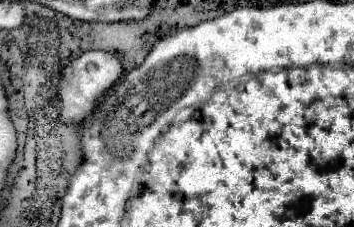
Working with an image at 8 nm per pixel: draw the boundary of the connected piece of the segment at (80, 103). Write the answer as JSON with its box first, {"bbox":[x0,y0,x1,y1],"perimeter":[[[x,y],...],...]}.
{"bbox":[57,51,125,125],"perimeter":[[[85,51],[83,55],[71,59],[63,71],[61,77],[57,81],[57,99],[61,103],[59,109],[59,117],[65,125],[77,125],[81,123],[87,115],[93,113],[95,105],[99,103],[99,99],[113,87],[117,85],[117,81],[121,79],[121,75],[125,73],[123,69],[123,59],[113,53],[113,51]]]}

